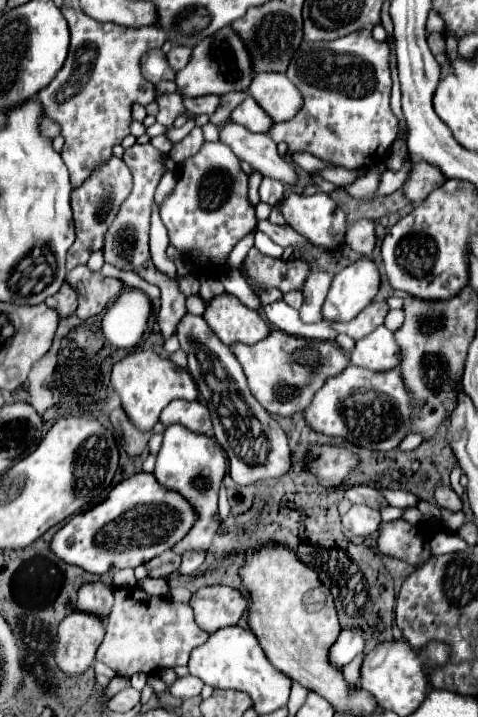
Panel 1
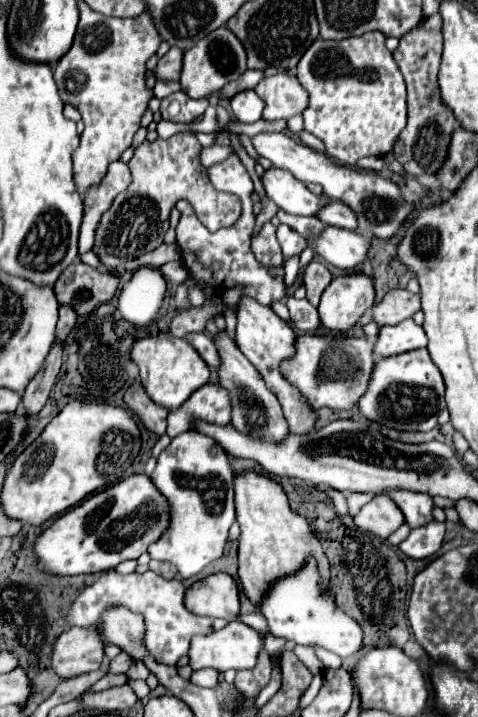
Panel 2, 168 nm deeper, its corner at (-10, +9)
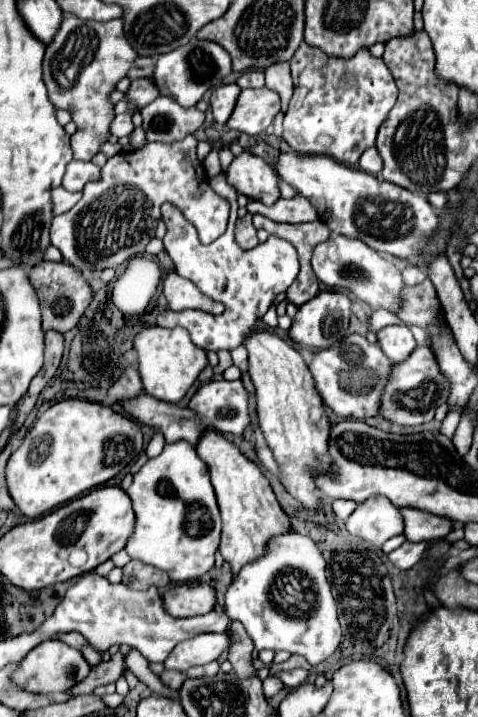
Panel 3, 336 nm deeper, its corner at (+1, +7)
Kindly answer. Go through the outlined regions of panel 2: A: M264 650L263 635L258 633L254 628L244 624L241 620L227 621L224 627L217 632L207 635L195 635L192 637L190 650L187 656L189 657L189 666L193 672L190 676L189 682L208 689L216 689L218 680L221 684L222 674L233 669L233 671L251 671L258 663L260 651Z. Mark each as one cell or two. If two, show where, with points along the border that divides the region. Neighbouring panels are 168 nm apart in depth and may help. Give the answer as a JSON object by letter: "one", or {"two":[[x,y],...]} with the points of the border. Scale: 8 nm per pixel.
{"A":{"two":[[193,670],[212,667],[221,674]]}}

